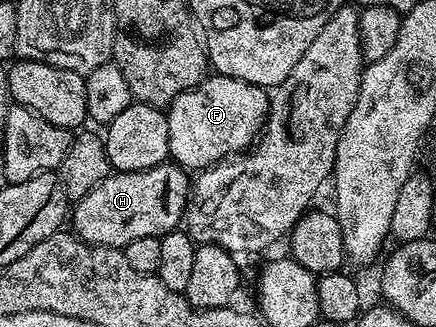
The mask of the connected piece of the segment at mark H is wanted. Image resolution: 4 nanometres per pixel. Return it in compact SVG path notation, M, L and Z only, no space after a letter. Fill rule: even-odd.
M164 163L152 169L132 173L112 172L111 176L97 183L97 187L89 191L89 195L74 202L73 212L69 217L70 228L86 245L110 245L113 249L122 249L124 245L133 243L133 239L160 238L163 234L172 232L178 226L175 225L178 221L180 224L184 220L192 187L192 182L189 177L187 181L186 176L188 174L174 163Z

